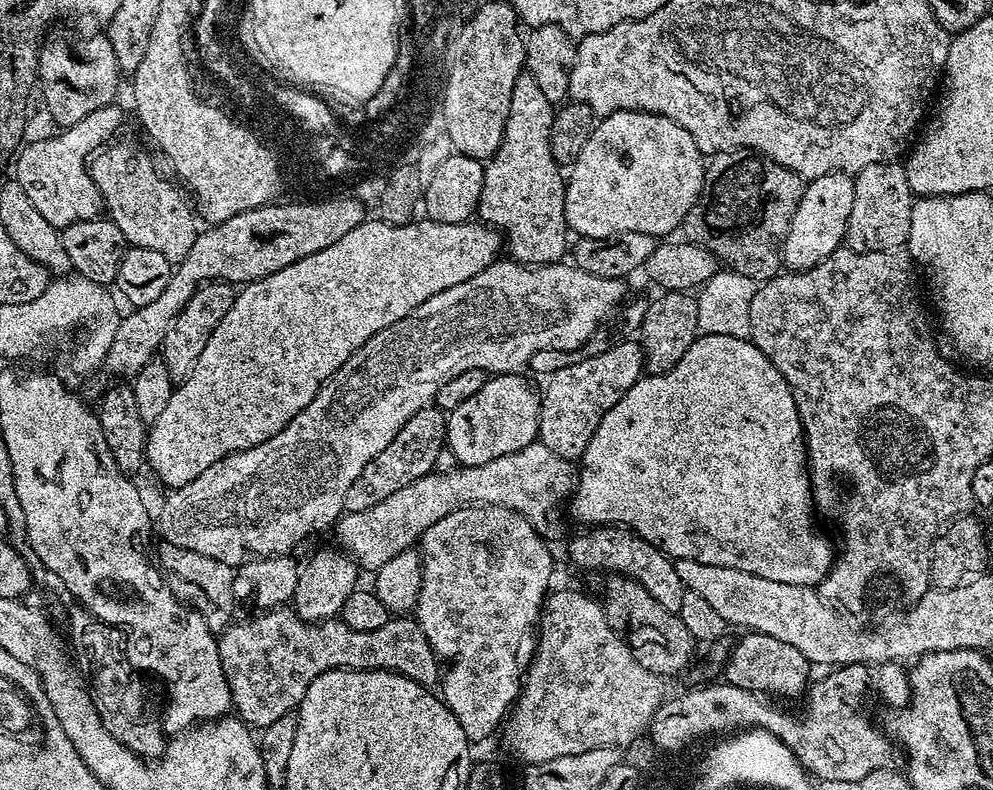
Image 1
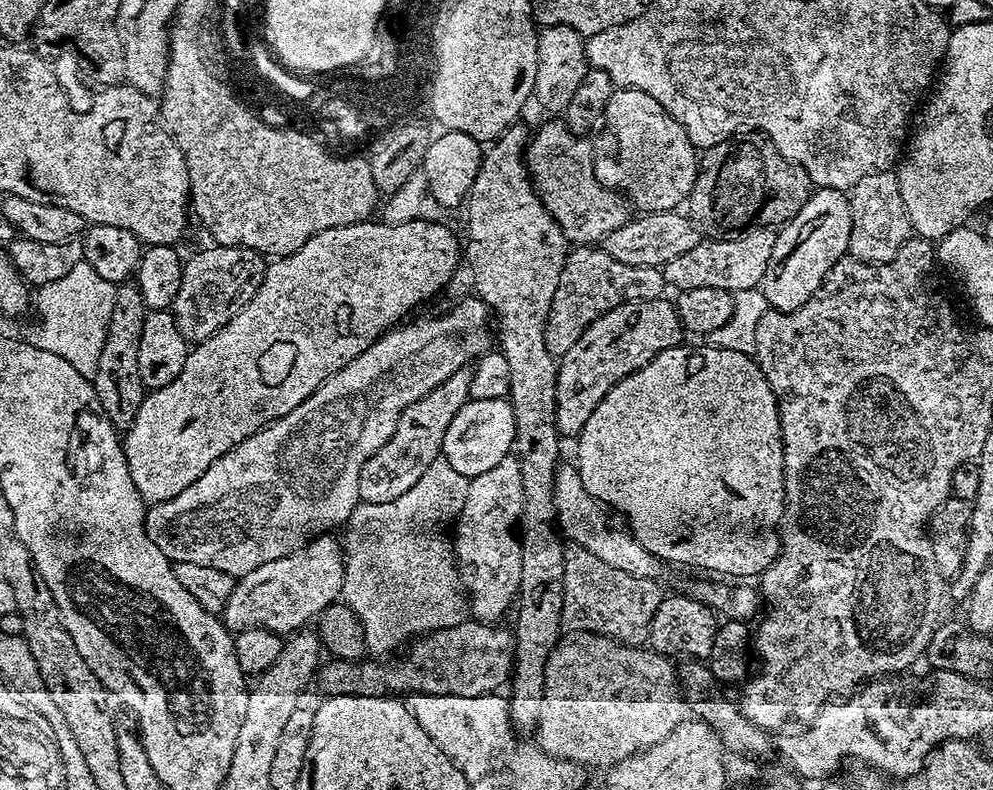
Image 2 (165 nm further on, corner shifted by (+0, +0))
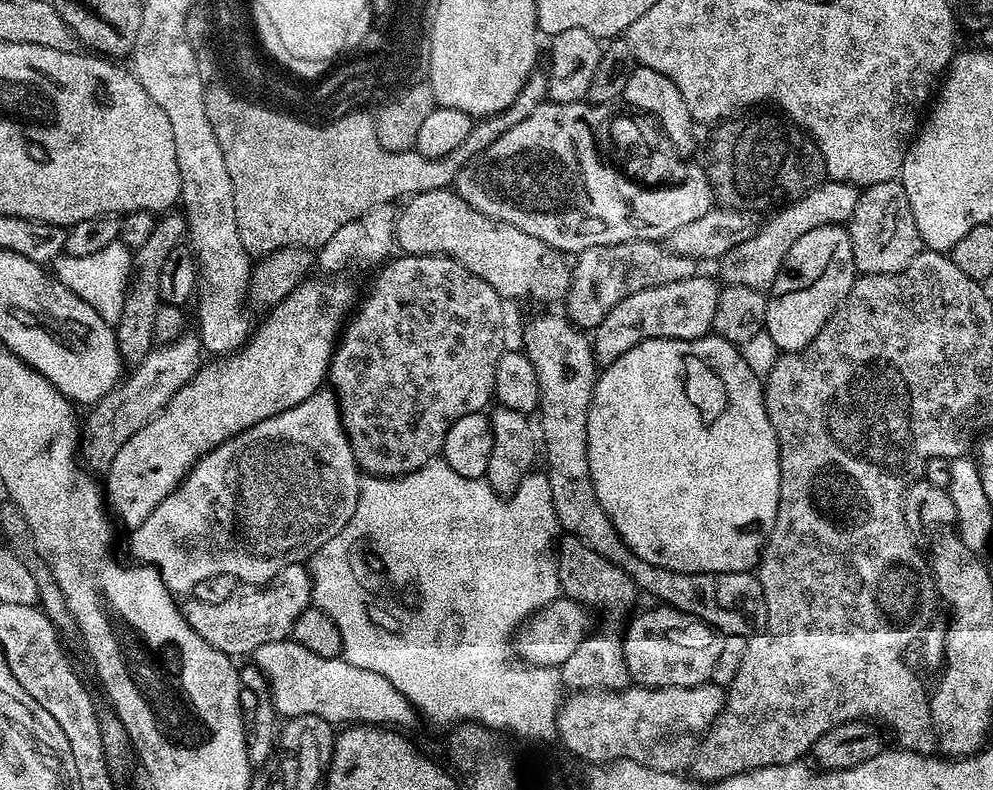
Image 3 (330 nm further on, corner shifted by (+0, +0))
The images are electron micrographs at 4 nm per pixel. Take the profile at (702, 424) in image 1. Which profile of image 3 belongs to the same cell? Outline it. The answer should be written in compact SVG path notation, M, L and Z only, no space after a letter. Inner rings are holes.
M715 334L700 336L697 340L647 340L638 346L634 346L630 350L626 350L626 354L622 354L614 363L607 365L607 367L599 373L596 381L596 389L594 390L592 401L588 407L588 461L590 462L590 474L592 475L594 490L596 491L596 500L602 506L604 513L610 518L614 530L618 530L622 542L634 554L638 554L638 558L650 562L655 568L665 568L666 570L681 572L682 574L702 574L703 572L752 572L753 569L759 565L760 554L764 551L764 545L768 543L768 534L772 531L774 518L778 514L778 498L780 497L780 447L778 446L778 438L776 437L774 426L766 414L764 385L762 381L752 373L750 366L746 366L746 358L742 358L739 347L731 344L729 340L723 340L721 336Z

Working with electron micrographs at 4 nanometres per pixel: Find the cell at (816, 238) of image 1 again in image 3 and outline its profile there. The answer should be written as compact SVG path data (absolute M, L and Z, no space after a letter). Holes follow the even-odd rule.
M845 225L818 226L810 230L810 234L802 234L802 238L798 238L798 242L790 246L788 256L784 260L784 267L781 268L778 278L767 293L768 305L766 306L764 331L770 334L770 338L774 338L774 346L778 346L781 353L801 352L803 348L810 346L810 342L814 342L822 326L826 326L828 319L850 294L857 275L852 239Z

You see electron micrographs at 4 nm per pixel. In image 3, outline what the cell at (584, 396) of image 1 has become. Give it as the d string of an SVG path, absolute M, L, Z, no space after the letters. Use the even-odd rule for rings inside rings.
M697 274L682 282L666 282L666 286L650 286L622 298L610 314L594 330L596 363L614 363L626 350L647 340L697 340L713 331L714 310L718 310L721 285L715 279Z

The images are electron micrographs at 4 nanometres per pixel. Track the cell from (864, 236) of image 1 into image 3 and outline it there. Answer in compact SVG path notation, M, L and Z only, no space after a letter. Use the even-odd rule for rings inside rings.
M899 179L871 184L863 189L846 227L852 239L856 271L865 276L901 272L924 248L918 234L918 222L914 222L910 210L910 198L906 198L906 190Z

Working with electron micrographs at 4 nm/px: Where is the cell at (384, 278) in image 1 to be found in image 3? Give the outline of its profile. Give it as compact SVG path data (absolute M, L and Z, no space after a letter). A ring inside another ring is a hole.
M308 278L299 284L281 304L265 315L268 317L257 328L255 325L243 348L209 359L212 361L201 366L194 378L173 394L167 406L149 424L133 432L130 442L118 450L114 462L106 470L106 504L111 515L125 524L125 529L142 526L142 522L146 522L150 513L184 481L188 471L206 453L213 452L218 445L233 440L258 422L282 414L321 391L342 329L358 300L358 292L346 281L338 279L342 278L326 278L326 281Z

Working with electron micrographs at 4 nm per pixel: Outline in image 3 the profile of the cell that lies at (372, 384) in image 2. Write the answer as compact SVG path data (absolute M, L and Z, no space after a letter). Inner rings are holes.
M321 390L315 392L310 398L306 398L306 402L298 402L298 406L258 422L253 428L248 428L242 434L235 436L233 440L227 440L226 443L218 445L213 452L206 453L188 471L184 481L150 513L146 522L142 522L142 526L131 529L129 536L132 537L128 540L128 548L132 551L133 558L136 559L133 561L155 568L160 573L162 582L174 594L181 594L180 592L191 594L194 586L202 582L202 578L211 578L213 574L230 574L236 581L246 584L267 584L286 566L311 561L313 554L322 546L326 546L326 542L330 542L330 538L334 538L334 534L338 534L342 526L346 526L358 502L361 479L362 473L356 464L344 423L340 417L340 406L336 403L335 395L331 391Z

